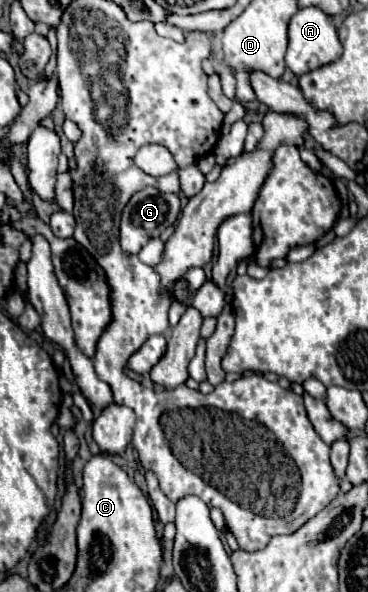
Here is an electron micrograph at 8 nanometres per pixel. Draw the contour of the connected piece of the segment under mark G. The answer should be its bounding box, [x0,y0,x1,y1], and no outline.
[120,187,180,253]

